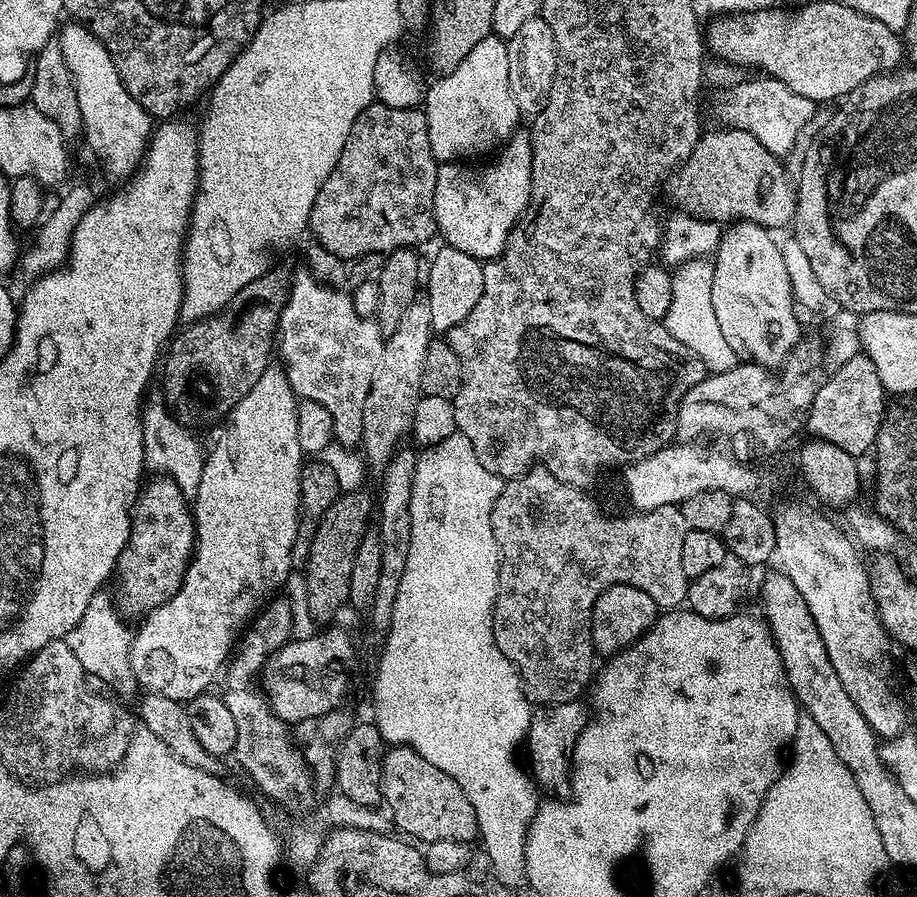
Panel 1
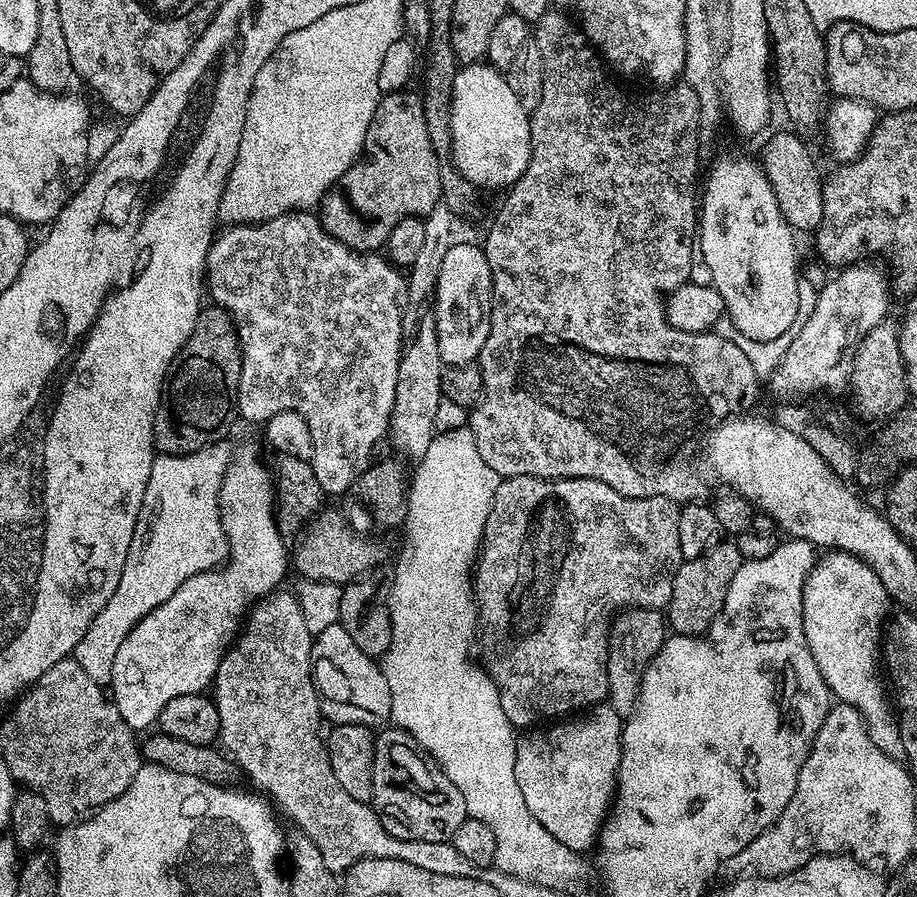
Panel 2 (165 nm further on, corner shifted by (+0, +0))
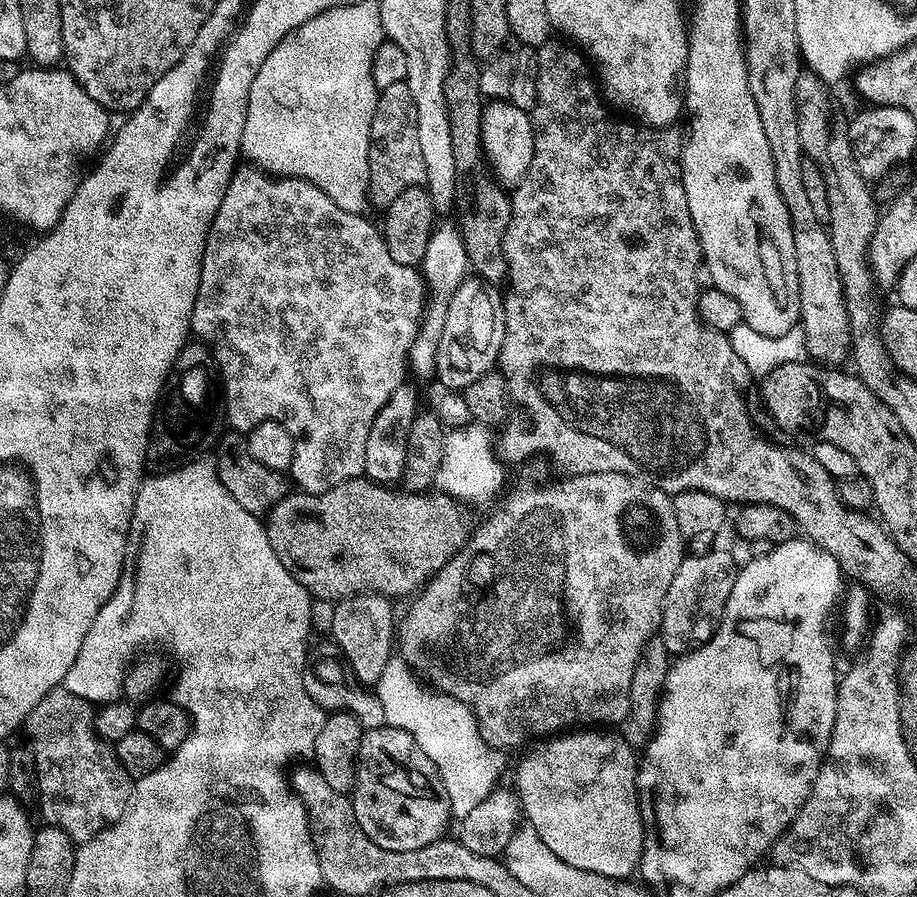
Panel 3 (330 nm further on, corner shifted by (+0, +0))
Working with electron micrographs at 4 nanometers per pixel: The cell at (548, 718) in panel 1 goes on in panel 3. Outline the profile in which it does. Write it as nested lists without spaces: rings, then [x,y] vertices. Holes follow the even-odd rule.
[[[568,730],[563,734],[553,735],[551,738],[544,738],[535,746],[529,747],[520,765],[516,768],[516,784],[514,791],[520,798],[520,807],[525,821],[535,830],[538,838],[562,858],[570,866],[578,866],[578,870],[590,870],[594,874],[602,874],[611,880],[628,880],[631,872],[635,873],[640,867],[640,859],[644,853],[644,819],[640,813],[640,791],[636,785],[636,773],[638,771],[638,752],[631,744],[624,741],[623,735],[616,736],[612,730]]]

